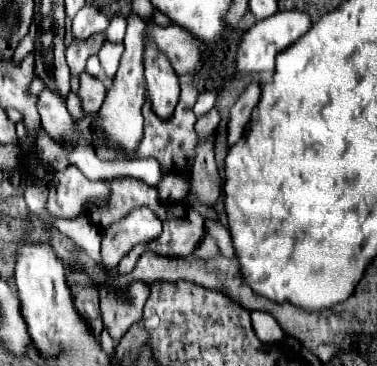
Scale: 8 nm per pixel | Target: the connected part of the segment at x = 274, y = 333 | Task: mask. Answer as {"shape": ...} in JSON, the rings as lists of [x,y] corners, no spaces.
{"shape":[[[253,311],[251,319],[253,319],[253,329],[261,341],[279,343],[285,339],[285,333],[281,331],[279,323],[271,315],[267,315],[263,311]]]}

